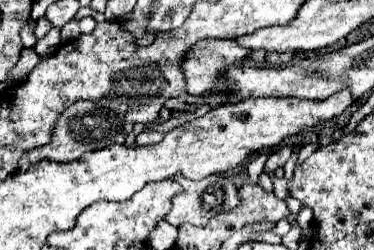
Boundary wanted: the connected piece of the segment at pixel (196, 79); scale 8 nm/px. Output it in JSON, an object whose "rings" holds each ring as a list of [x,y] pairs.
{"rings":[[[204,41],[204,45],[196,45],[184,61],[188,93],[204,95],[218,91],[218,77],[224,69],[248,55],[250,51],[236,41]]]}

